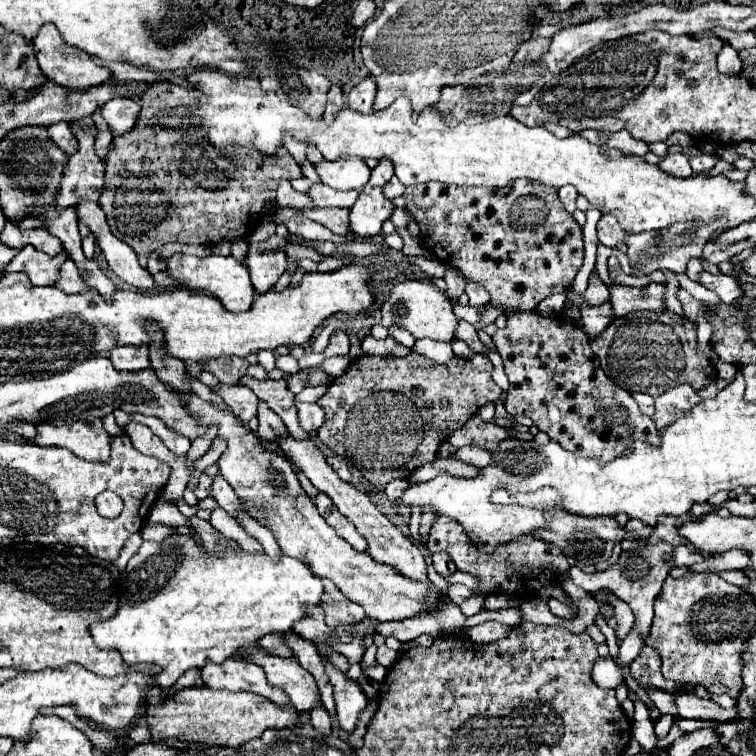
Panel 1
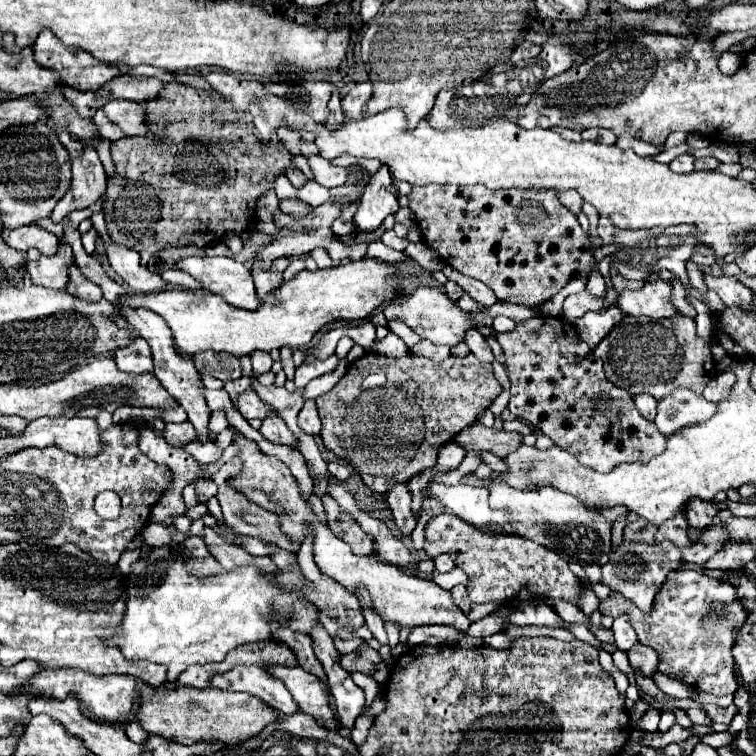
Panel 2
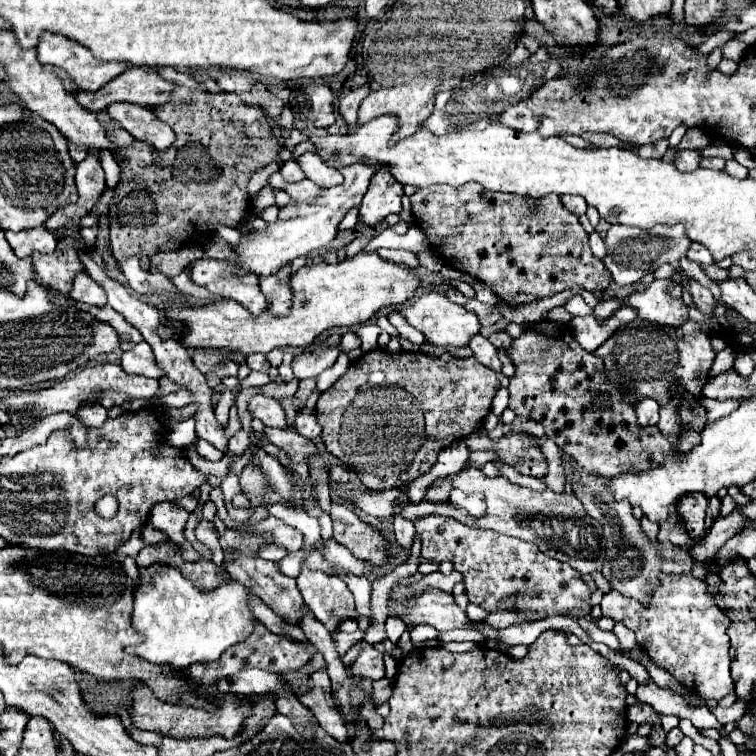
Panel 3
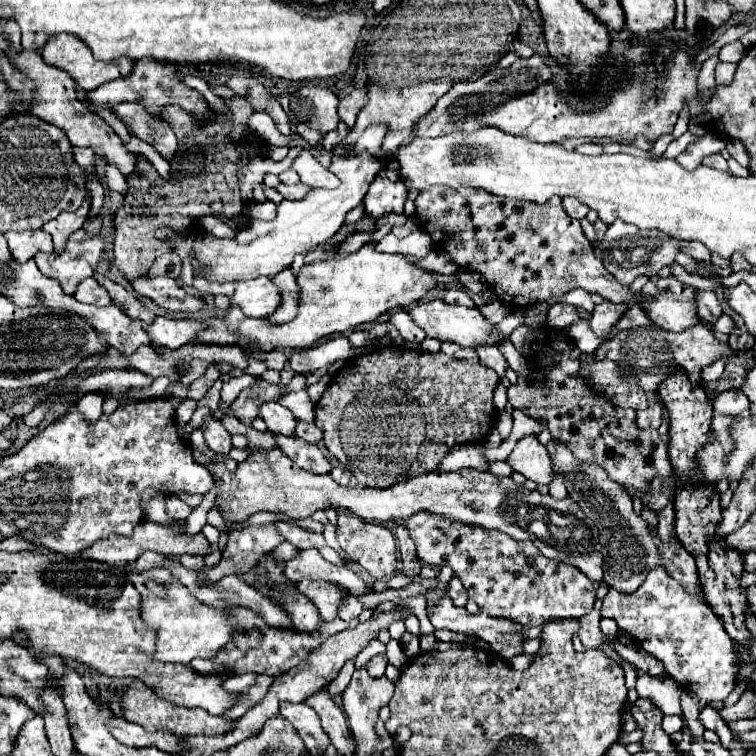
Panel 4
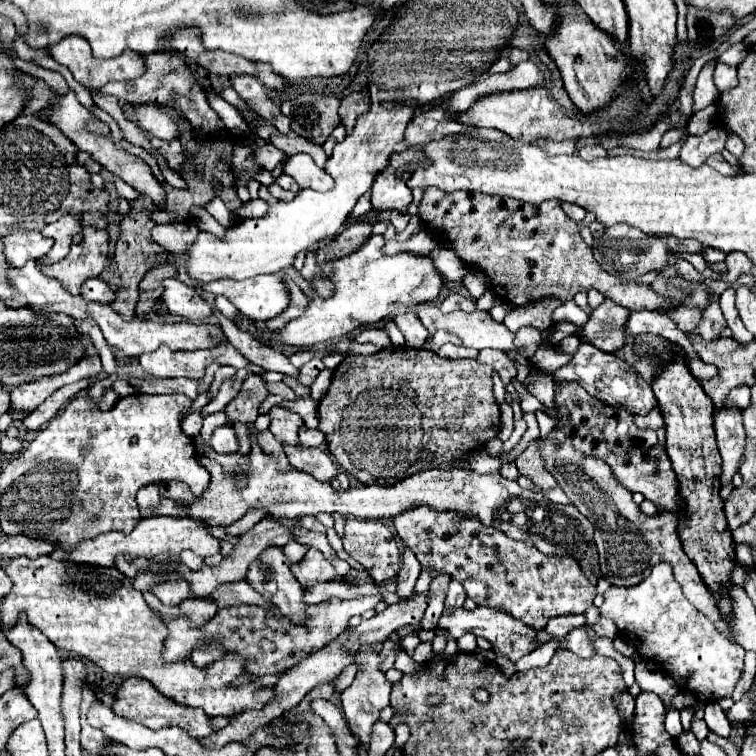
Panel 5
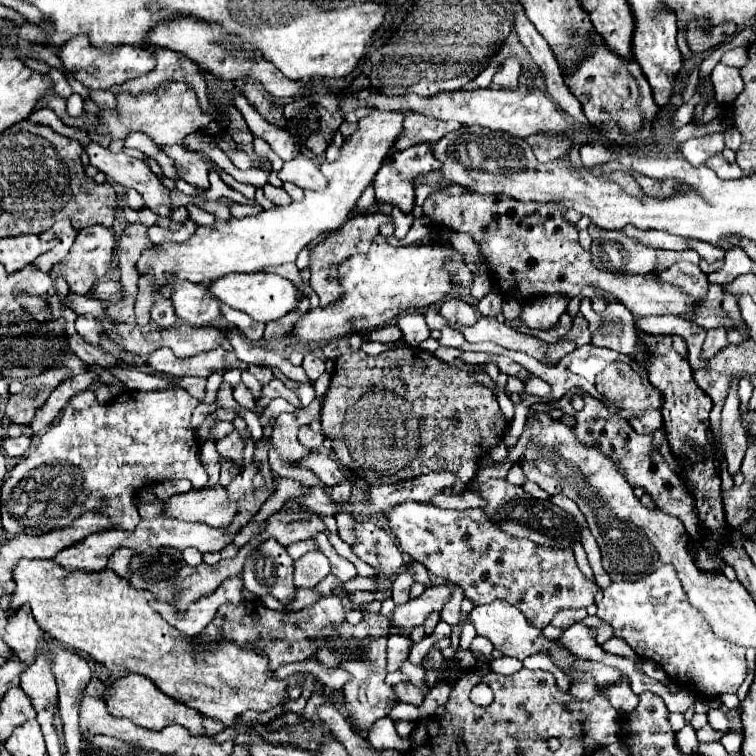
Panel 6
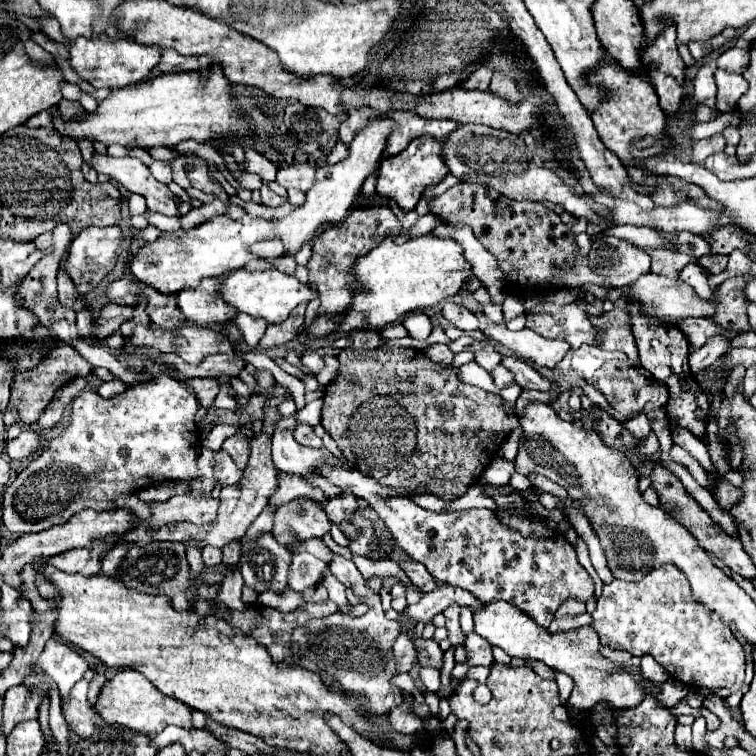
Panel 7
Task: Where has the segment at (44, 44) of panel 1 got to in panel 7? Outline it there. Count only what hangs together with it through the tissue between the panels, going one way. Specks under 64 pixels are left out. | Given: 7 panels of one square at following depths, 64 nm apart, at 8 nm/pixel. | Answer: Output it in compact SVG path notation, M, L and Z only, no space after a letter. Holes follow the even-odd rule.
M76 38L70 46L70 64L78 76L90 82L94 88L122 88L144 80L152 68L160 62L162 50L158 46L142 46L128 38Z

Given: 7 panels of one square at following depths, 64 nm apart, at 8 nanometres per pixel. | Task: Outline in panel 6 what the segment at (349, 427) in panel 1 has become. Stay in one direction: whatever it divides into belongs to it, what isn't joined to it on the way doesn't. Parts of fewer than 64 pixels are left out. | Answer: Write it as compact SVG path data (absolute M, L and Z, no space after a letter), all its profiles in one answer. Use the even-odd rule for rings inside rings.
M408 346L408 348L394 348L394 350L382 352L378 356L370 356L370 354L362 352L362 350L342 354L336 360L336 370L334 370L332 380L330 380L330 388L328 388L328 392L326 392L324 400L322 400L320 422L322 422L322 432L334 440L334 452L336 452L340 464L346 470L350 470L350 472L356 472L360 478L370 480L372 486L398 484L402 480L410 480L410 478L416 478L416 476L422 476L422 474L428 474L428 472L452 472L456 476L454 492L458 492L460 488L464 492L464 486L476 478L480 460L490 452L492 446L496 446L496 444L502 442L502 438L506 434L506 428L510 424L508 418L504 418L504 414L502 414L502 410L498 406L496 394L490 388L474 382L474 378L472 378L472 366L462 364L458 360L446 364L446 362L438 360L434 354L430 354L430 352L422 350L422 348L412 348L412 346Z

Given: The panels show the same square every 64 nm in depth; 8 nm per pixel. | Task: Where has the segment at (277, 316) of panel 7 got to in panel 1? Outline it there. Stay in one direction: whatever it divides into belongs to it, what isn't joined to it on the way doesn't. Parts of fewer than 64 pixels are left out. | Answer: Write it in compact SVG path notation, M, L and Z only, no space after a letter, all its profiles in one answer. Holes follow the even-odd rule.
M174 254L168 260L168 274L174 276L176 280L186 282L186 286L190 290L210 292L212 296L220 298L230 312L244 312L254 302L254 286L250 282L248 268L242 262L234 260L232 256L212 254L212 256L206 256L206 258L196 258L196 256L188 256L188 254Z

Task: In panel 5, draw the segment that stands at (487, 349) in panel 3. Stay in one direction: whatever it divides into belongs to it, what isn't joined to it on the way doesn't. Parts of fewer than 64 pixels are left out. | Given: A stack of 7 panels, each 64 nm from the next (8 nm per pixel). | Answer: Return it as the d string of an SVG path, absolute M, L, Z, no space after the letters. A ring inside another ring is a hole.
M480 350L480 354L478 354L476 360L478 360L480 364L492 366L492 368L500 374L500 378L502 378L504 384L508 384L508 382L516 376L516 366L514 366L514 362L512 362L504 352L500 352L500 350Z

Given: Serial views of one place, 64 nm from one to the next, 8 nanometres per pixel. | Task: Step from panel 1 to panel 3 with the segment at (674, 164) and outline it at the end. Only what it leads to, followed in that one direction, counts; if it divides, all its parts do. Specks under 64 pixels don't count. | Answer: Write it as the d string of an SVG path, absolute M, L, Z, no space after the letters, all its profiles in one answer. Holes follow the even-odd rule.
M682 150L676 154L676 166L684 172L692 172L700 166L700 150Z

